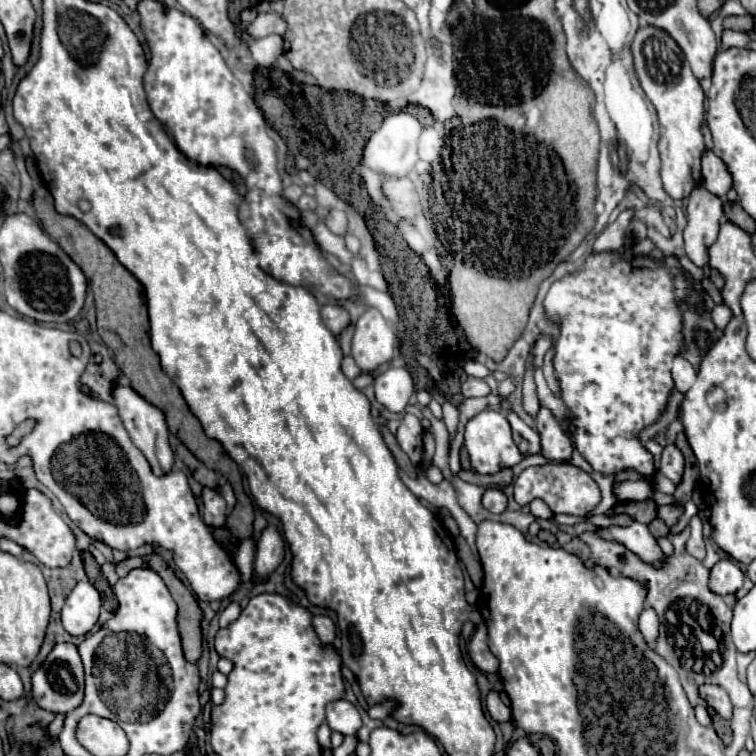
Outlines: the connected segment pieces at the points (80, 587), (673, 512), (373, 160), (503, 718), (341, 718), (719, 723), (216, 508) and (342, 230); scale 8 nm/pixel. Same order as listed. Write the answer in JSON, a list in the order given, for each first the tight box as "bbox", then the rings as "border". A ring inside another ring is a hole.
[{"bbox":[62,580,100,636],"border":[[[80,580],[62,608],[64,630],[72,636],[86,636],[98,622],[100,594],[90,580]]]},{"bbox":[658,506,682,526],"border":[[[668,506],[668,508],[658,510],[658,518],[662,518],[668,526],[672,526],[680,514],[682,514],[682,510],[678,510],[676,506]]]},{"bbox":[362,112,422,176],"border":[[[408,112],[390,114],[388,118],[384,118],[380,128],[374,130],[370,140],[366,142],[362,162],[368,168],[372,168],[374,172],[394,174],[394,176],[408,174],[414,168],[414,164],[418,162],[418,138],[420,138],[420,130],[422,130],[422,126],[420,126],[416,116],[412,116]]]},{"bbox":[488,692,512,722],"border":[[[490,692],[488,694],[488,712],[496,722],[510,722],[512,720],[512,712],[510,708],[500,700],[498,692]]]},{"bbox":[326,698,362,736],"border":[[[340,698],[334,700],[326,706],[326,722],[330,724],[332,730],[344,734],[344,736],[352,736],[358,732],[358,728],[362,726],[360,722],[360,714],[354,708],[354,704],[350,704],[348,700]]]},{"bbox":[710,712,732,744],"border":[[[710,712],[710,716],[712,716],[712,720],[714,720],[714,730],[718,732],[718,736],[722,738],[722,742],[724,744],[730,744],[730,740],[732,740],[732,730],[730,730],[730,724],[728,724],[728,720],[724,720],[720,714],[716,714],[716,712]]]},{"bbox":[202,488,226,526],"border":[[[202,488],[204,502],[204,522],[208,526],[224,526],[226,524],[226,500],[214,488]]]},{"bbox":[324,210,346,236],"border":[[[330,210],[324,218],[324,224],[334,232],[344,236],[346,234],[346,214],[342,210]]]}]

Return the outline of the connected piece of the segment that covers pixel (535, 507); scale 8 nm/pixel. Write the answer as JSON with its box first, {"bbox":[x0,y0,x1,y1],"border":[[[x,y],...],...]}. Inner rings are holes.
{"bbox":[528,500,554,520],"border":[[[532,500],[532,502],[528,504],[528,508],[530,508],[530,512],[532,512],[536,518],[542,518],[542,520],[552,520],[552,518],[554,518],[554,512],[552,512],[542,500]]]}

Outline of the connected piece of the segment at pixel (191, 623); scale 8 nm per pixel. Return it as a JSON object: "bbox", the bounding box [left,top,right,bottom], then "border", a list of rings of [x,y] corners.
{"bbox":[116,552,204,662],"border":[[[152,552],[148,556],[124,558],[122,562],[116,564],[116,574],[124,576],[124,574],[128,574],[130,568],[144,566],[144,564],[162,576],[170,594],[174,596],[174,600],[178,604],[178,626],[180,626],[180,634],[182,634],[184,656],[188,662],[198,662],[202,658],[202,618],[204,618],[204,612],[198,606],[198,600],[176,578],[174,570],[156,552]]]}

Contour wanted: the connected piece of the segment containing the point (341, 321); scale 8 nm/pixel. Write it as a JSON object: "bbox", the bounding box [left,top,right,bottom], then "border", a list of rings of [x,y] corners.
{"bbox":[320,304,350,336],"border":[[[326,304],[326,306],[322,306],[320,314],[322,314],[324,324],[326,324],[336,336],[338,336],[338,334],[348,326],[348,322],[350,322],[348,312],[346,312],[342,306],[338,306],[338,304]]]}

